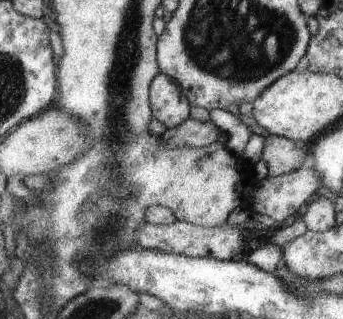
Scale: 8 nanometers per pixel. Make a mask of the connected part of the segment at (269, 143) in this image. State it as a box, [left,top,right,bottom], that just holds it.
[261,134,307,177]

